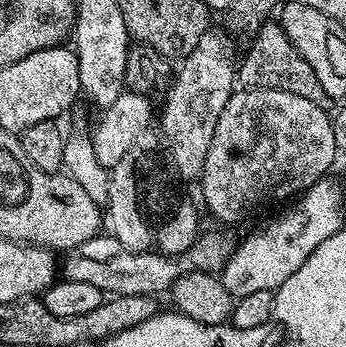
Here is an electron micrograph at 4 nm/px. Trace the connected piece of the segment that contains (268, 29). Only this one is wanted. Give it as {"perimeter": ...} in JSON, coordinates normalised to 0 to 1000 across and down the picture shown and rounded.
{"perimeter":[[[769,61],[743,84],[740,98],[725,104],[717,150],[702,150],[688,182],[688,228],[708,254],[737,256],[766,251],[795,262],[824,262],[827,268],[861,268],[861,280],[884,280],[884,291],[908,291],[908,303],[936,308],[951,294],[942,256],[931,256],[931,233],[884,187],[873,153],[827,107],[827,95],[812,84],[806,63]]]}

